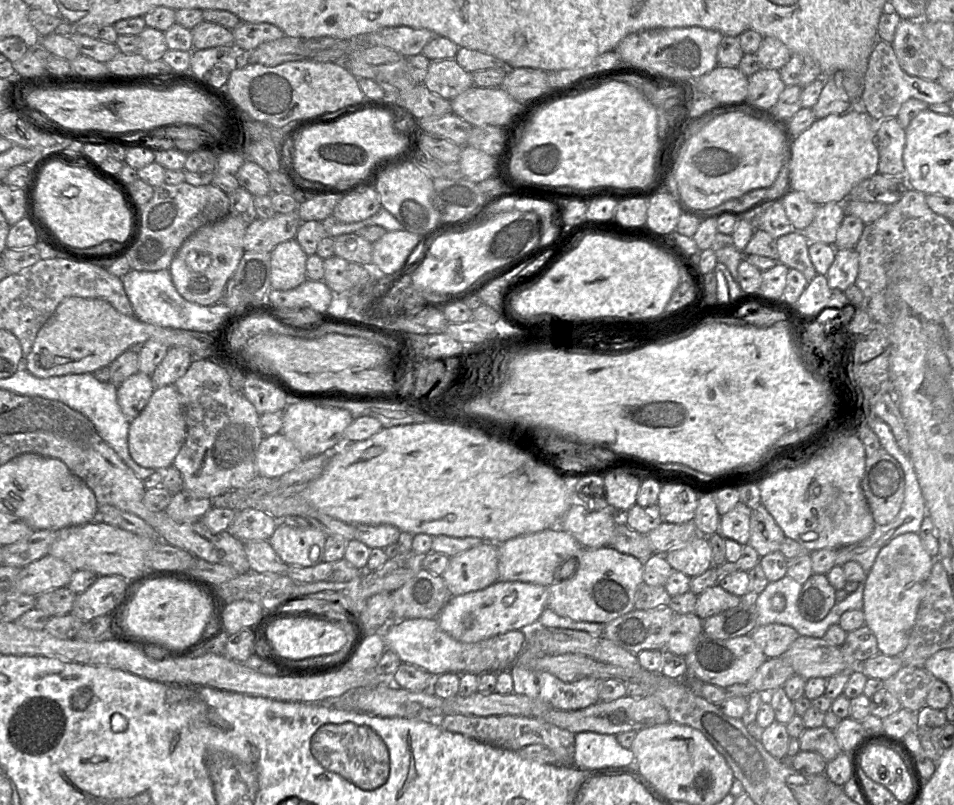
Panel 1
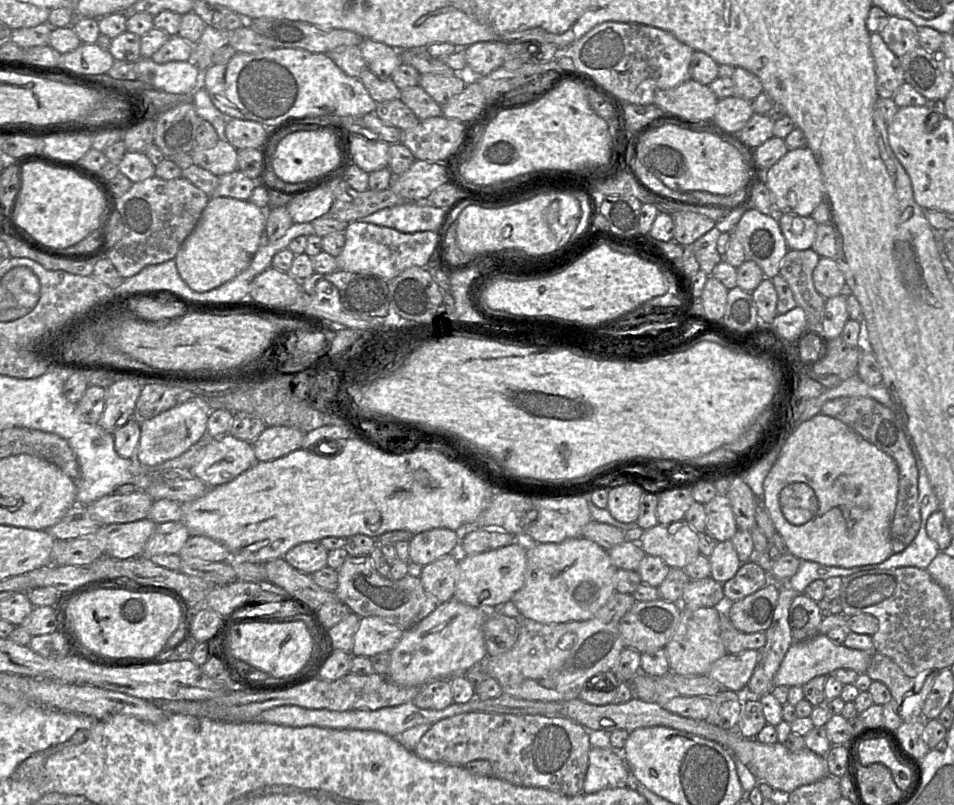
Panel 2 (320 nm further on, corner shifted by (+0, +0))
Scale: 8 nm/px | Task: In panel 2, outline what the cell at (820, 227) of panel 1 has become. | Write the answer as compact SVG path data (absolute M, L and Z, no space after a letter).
M778 214L776 217L789 249L805 250L812 247L818 223L811 216Z

